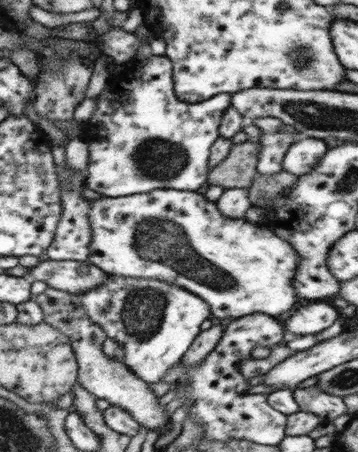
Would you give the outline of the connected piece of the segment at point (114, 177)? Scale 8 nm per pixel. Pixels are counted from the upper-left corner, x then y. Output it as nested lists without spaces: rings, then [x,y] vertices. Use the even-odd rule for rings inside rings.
[[[150,53],[148,60],[144,64],[134,64],[134,66],[125,66],[119,75],[115,76],[112,84],[106,84],[104,90],[95,97],[96,107],[92,113],[91,119],[80,123],[81,141],[87,144],[89,150],[89,165],[87,170],[86,186],[96,193],[101,193],[106,197],[122,197],[136,195],[136,193],[150,193],[156,189],[176,189],[178,191],[196,191],[207,183],[209,175],[209,156],[212,145],[220,136],[219,128],[224,113],[231,106],[231,93],[218,93],[207,101],[198,104],[188,104],[179,101],[175,95],[173,87],[173,65],[172,60],[166,55],[157,56]]]

